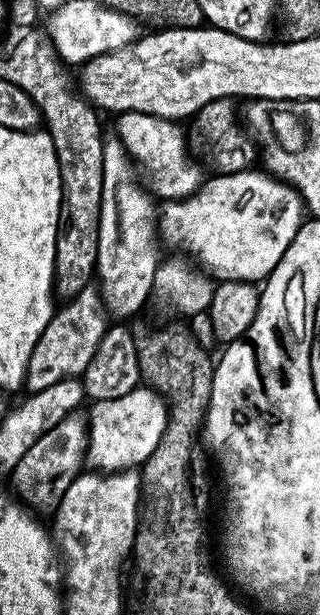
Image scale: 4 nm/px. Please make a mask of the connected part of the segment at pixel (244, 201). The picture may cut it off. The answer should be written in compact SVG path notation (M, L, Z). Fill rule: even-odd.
M265 171L224 173L203 180L197 193L181 201L167 201L161 206L158 232L161 240L171 245L171 250L185 251L211 278L219 282L265 282L271 271L280 263L288 243L296 235L304 220L302 197L286 182L271 177Z

